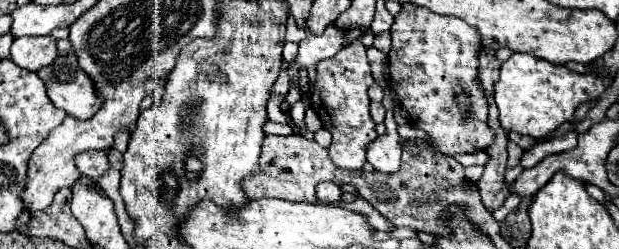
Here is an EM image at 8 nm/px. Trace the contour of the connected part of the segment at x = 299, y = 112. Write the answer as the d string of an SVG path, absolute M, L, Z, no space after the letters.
M301 101L291 107L291 117L293 117L295 125L297 125L299 129L303 129L303 131L307 131L307 125L305 125L305 109L307 109L307 107L305 107Z

